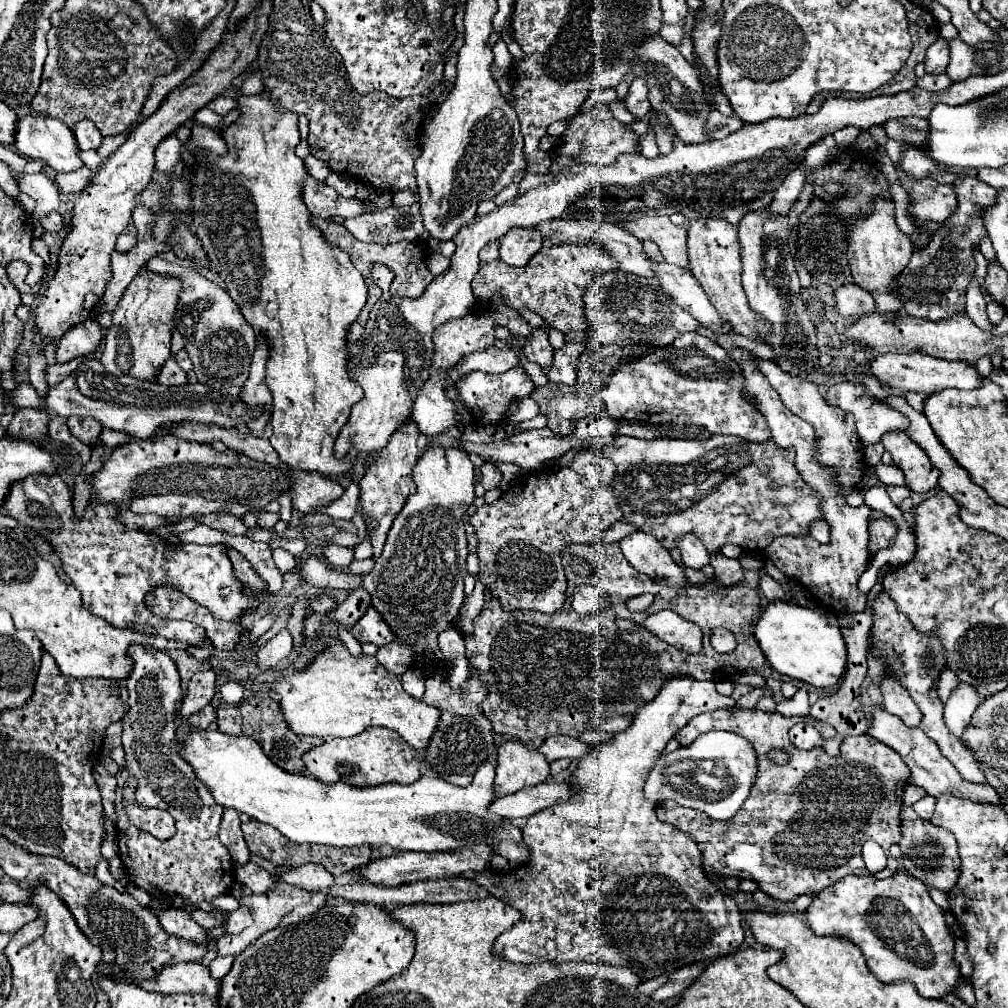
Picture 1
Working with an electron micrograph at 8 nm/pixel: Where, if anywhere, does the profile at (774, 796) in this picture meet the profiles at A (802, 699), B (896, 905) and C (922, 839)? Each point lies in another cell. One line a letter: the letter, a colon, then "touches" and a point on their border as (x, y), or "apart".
A: touches (791, 716)
B: touches (840, 879)
C: touches (900, 824)

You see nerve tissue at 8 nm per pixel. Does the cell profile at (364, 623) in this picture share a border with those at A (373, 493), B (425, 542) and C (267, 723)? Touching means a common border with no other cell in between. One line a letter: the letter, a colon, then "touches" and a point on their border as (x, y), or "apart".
A: apart
B: touches (385, 622)
C: apart

